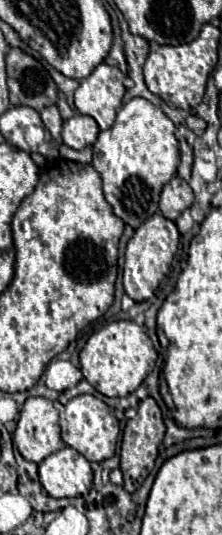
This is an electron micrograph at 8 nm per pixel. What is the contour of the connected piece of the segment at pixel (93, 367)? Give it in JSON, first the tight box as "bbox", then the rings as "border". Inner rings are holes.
{"bbox":[80,320,156,396],"border":[[[132,320],[110,322],[94,332],[80,352],[80,370],[84,378],[104,396],[128,396],[134,392],[156,362],[156,350],[148,334]]]}

